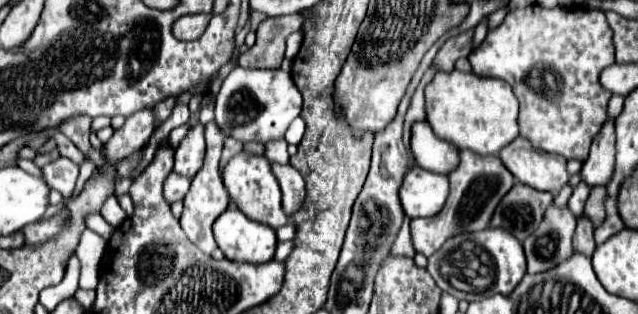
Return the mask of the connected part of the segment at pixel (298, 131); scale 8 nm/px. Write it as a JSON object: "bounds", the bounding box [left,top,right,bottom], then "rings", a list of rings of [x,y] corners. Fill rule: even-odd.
{"bounds":[286,118,304,146],"rings":[[[296,118],[292,124],[290,124],[290,128],[288,128],[288,132],[286,132],[286,142],[288,144],[294,144],[294,146],[298,146],[300,144],[300,140],[302,140],[302,136],[304,136],[304,120],[302,118]]]}

